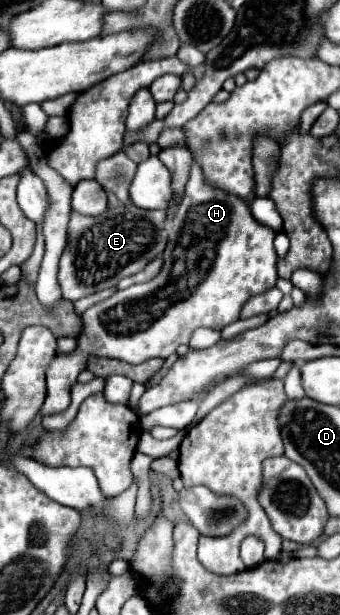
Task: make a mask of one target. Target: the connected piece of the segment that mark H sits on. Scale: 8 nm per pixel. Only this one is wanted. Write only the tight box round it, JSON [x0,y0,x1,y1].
[41,159,277,413]

